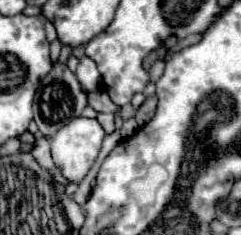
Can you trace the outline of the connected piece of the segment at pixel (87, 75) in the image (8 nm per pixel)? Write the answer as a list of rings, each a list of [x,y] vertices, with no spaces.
[[[88,56],[80,58],[76,76],[78,76],[78,80],[80,80],[80,84],[82,84],[84,90],[94,92],[94,90],[100,88],[100,72],[98,72],[98,66],[96,66],[96,62],[90,60]]]

